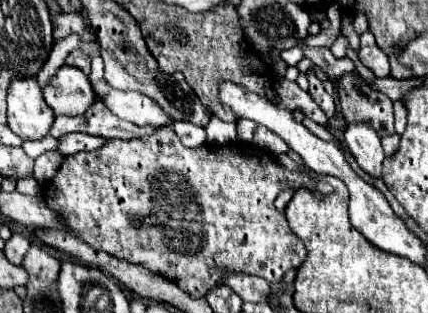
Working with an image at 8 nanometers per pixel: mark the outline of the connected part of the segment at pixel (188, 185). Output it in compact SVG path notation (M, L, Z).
M170 127L158 135L132 141L106 141L96 151L80 151L64 157L54 179L42 185L46 205L58 213L70 231L96 251L114 255L132 265L158 273L176 283L190 297L206 297L210 289L222 285L228 273L248 273L268 283L282 281L288 269L298 269L306 259L306 249L290 231L286 217L276 211L274 199L284 189L314 189L312 179L302 171L290 171L254 143L234 141L228 145L202 145L188 149Z

